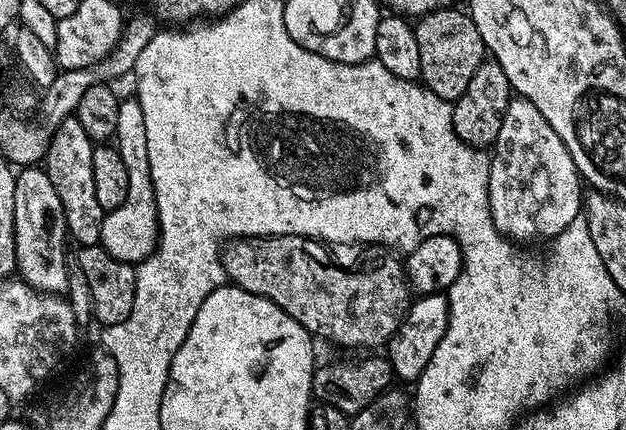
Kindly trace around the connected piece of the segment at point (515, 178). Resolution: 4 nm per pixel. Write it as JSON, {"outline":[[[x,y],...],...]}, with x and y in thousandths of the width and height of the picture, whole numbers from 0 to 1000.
{"outline":[[[819,228],[802,274],[802,302],[783,353],[780,460],[789,526],[819,563],[888,556],[930,493],[925,458],[930,412],[891,312],[859,265],[859,247],[835,228]]]}

